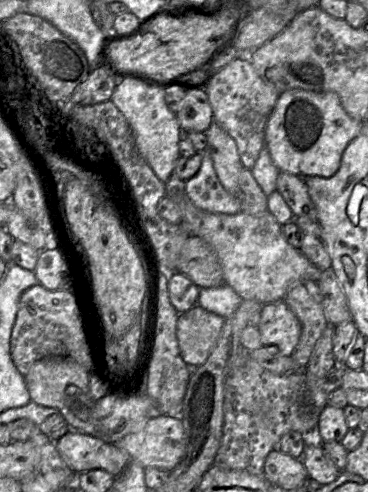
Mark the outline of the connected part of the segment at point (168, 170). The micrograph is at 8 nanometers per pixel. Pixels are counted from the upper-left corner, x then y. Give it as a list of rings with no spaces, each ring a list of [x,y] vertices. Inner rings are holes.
[[[133,78],[118,80],[110,100],[129,124],[139,154],[150,166],[156,177],[166,183],[172,175],[179,157],[179,141],[182,132],[175,114],[164,99],[164,89],[149,86]]]

